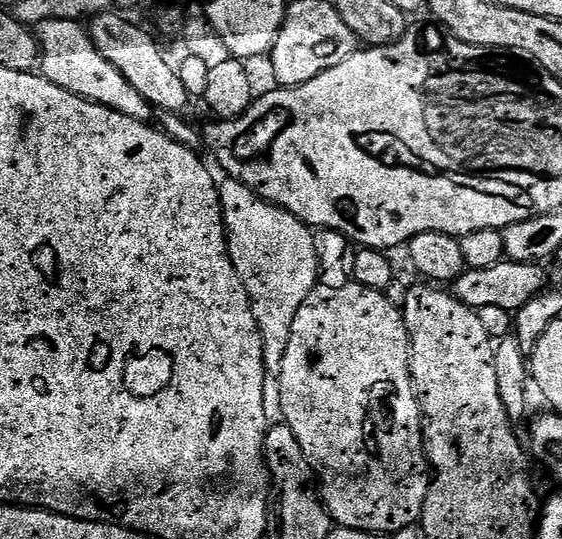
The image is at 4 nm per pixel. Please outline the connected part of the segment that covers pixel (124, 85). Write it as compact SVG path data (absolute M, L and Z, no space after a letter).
M52 16L42 19L38 25L37 37L43 77L57 84L57 88L65 88L65 92L73 92L85 100L121 112L138 122L152 121L153 107L109 60L105 60L105 56L101 56L97 44L93 44L90 29L82 21Z

